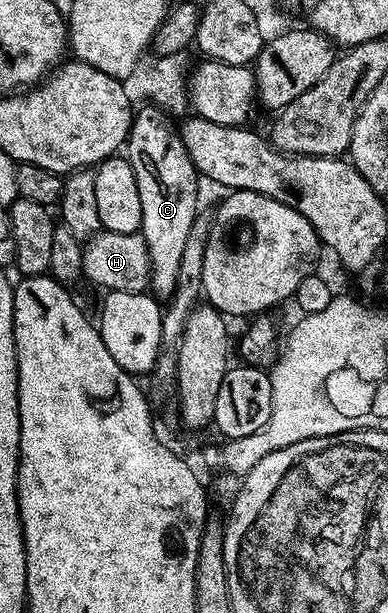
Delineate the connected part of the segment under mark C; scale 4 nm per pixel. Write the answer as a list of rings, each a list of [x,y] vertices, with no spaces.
[[[153,104],[140,106],[131,122],[125,144],[125,155],[133,165],[140,194],[142,225],[139,233],[145,237],[150,259],[150,292],[161,301],[168,300],[176,289],[182,250],[199,214],[198,171],[192,165],[182,136],[171,127],[168,114]]]

